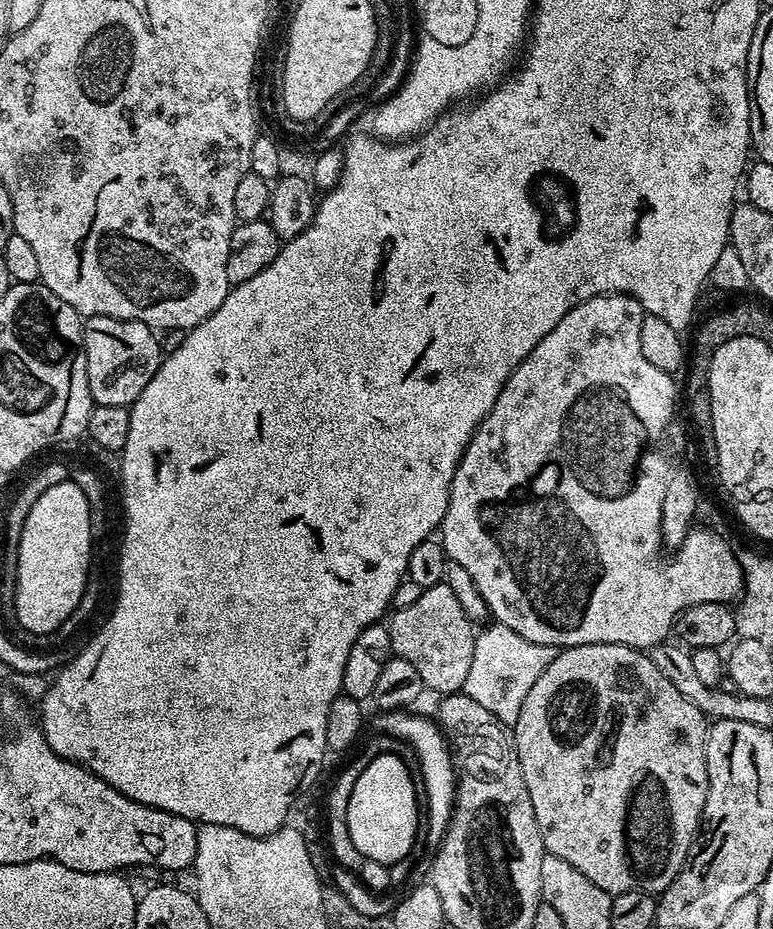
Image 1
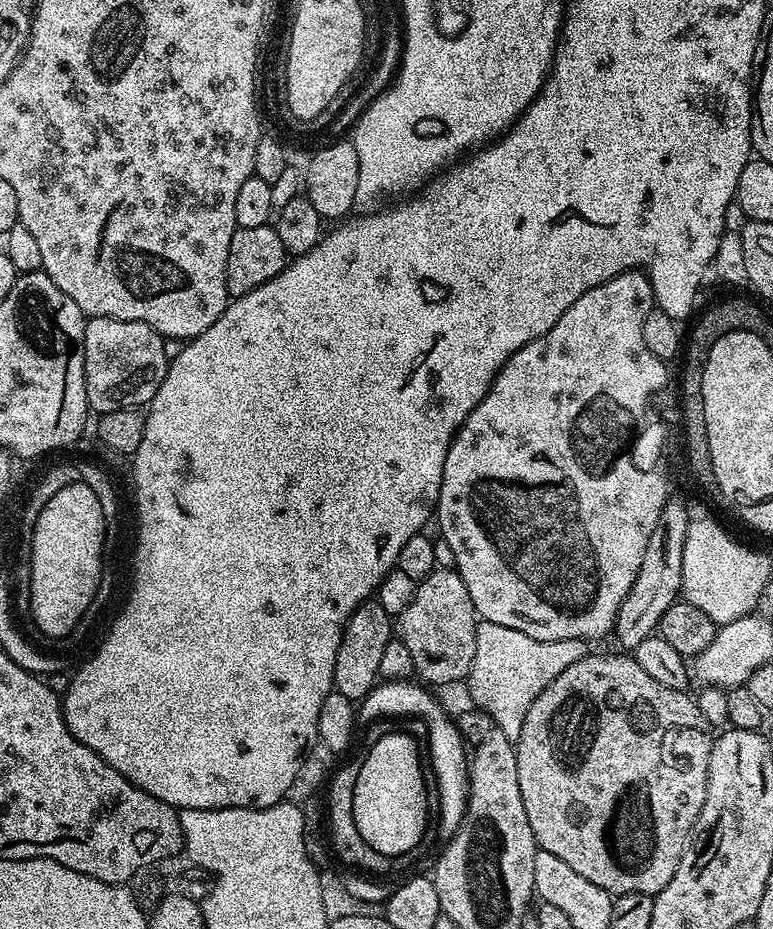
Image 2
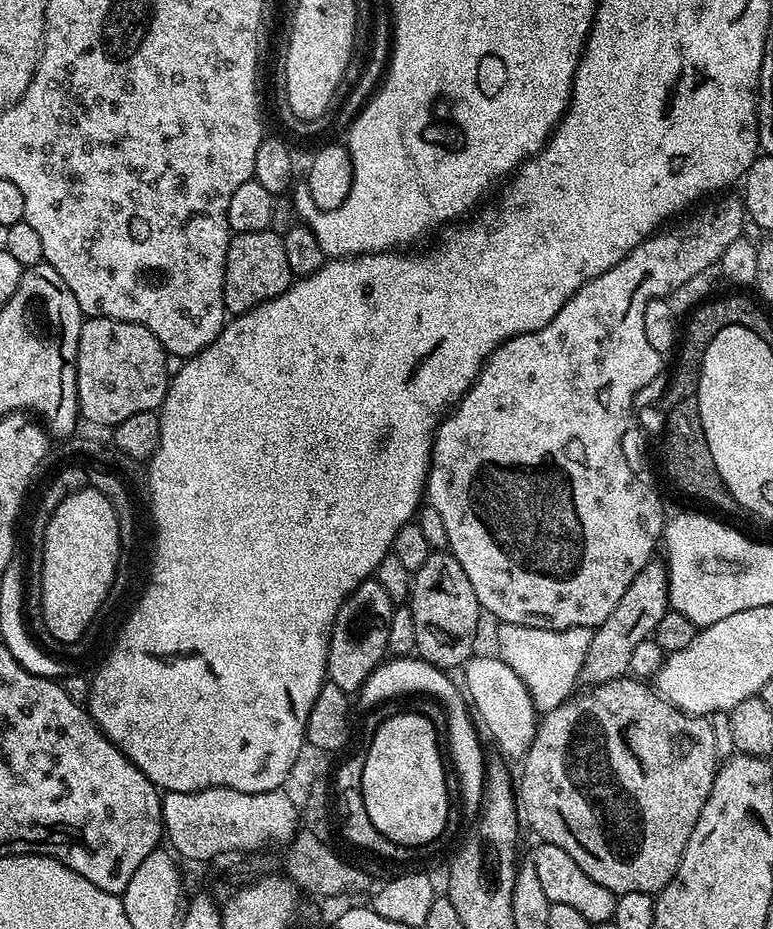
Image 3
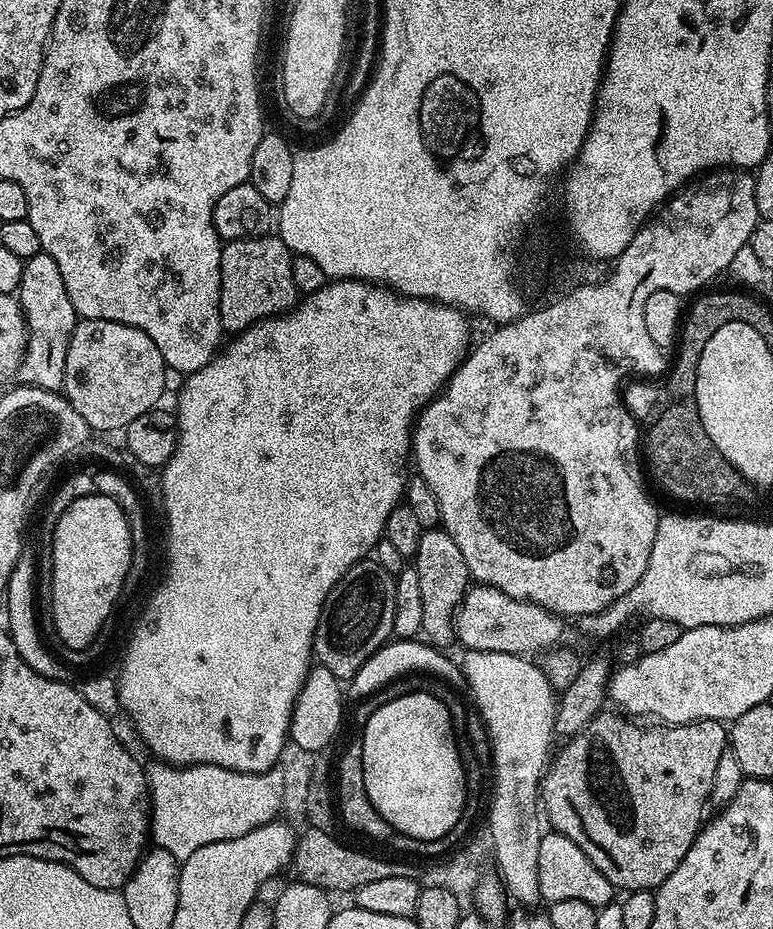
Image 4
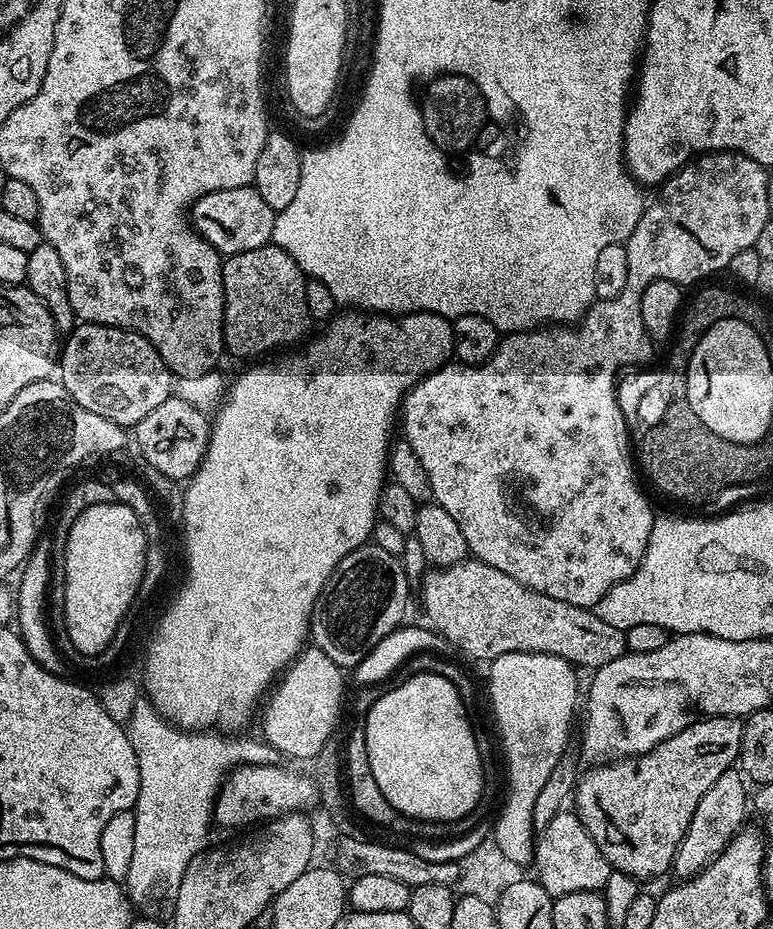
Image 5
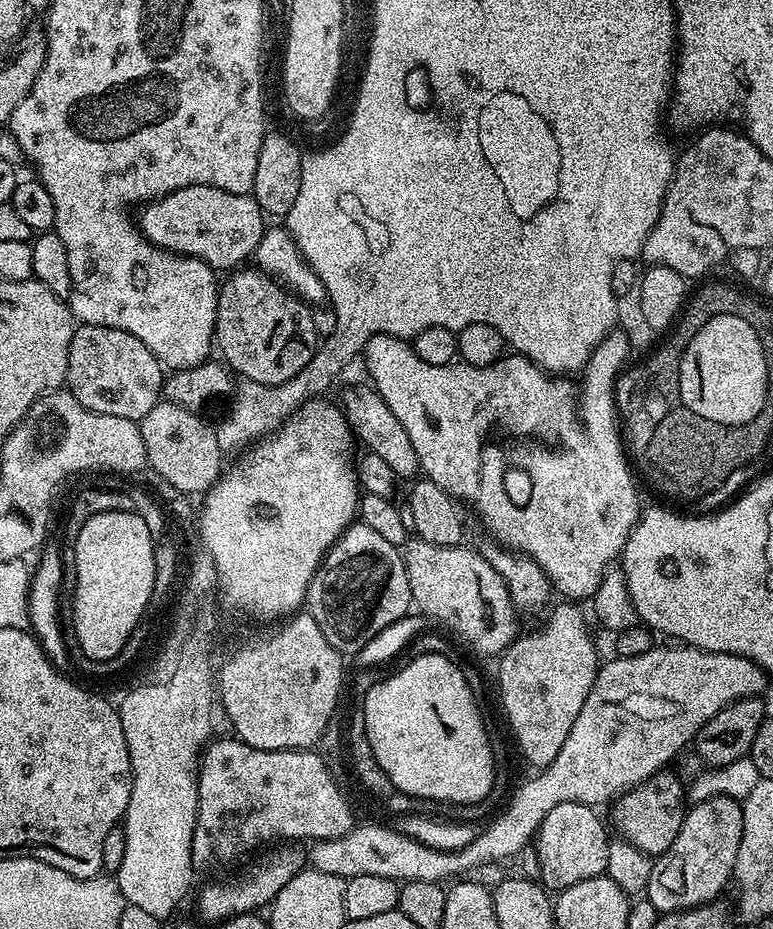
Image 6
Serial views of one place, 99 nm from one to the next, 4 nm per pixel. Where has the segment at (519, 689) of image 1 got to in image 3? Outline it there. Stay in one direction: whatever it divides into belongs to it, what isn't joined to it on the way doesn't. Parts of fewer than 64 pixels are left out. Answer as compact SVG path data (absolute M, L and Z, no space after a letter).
M501 623L499 627L496 632L495 651L506 666L521 679L537 713L554 710L554 706L560 706L573 695L580 679L582 662L586 662L586 649L592 641L593 629L574 626L559 632L505 623Z

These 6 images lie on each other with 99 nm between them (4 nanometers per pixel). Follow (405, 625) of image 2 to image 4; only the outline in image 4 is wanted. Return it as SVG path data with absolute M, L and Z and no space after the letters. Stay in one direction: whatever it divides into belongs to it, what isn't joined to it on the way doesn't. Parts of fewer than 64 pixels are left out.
M443 527L429 528L420 533L414 566L422 578L423 639L436 648L447 649L448 643L456 640L456 609L470 587L466 558L462 558L462 550L458 550L454 538Z

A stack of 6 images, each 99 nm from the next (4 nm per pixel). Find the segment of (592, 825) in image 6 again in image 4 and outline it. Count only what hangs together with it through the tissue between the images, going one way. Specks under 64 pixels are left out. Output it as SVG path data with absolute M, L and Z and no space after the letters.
M548 830L541 835L540 845L538 846L538 886L540 890L541 901L553 904L554 902L586 902L592 908L597 910L605 908L606 905L613 903L617 899L618 890L582 854L582 849L577 843L566 838L566 834L555 830Z

